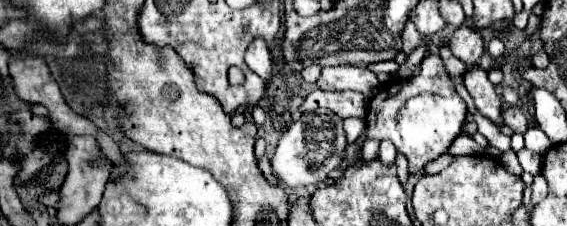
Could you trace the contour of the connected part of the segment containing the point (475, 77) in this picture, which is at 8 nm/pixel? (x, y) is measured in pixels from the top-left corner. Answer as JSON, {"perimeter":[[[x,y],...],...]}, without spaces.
{"perimeter":[[[474,65],[464,73],[462,81],[468,93],[472,95],[478,111],[490,121],[494,121],[496,125],[500,125],[502,123],[502,101],[500,101],[496,87],[488,79],[488,73],[482,67]]]}

